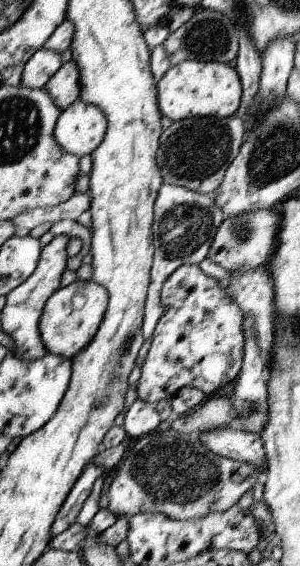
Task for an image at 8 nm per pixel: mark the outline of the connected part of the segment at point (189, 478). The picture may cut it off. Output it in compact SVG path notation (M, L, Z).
M155 429L149 435L135 439L131 449L129 447L125 449L125 457L119 463L119 467L115 469L117 477L113 479L113 483L109 485L109 491L107 491L107 499L109 499L107 511L111 511L113 515L125 515L127 519L131 519L133 515L139 515L139 513L161 513L161 515L167 515L169 519L177 519L177 521L199 519L207 513L227 511L229 507L237 505L239 497L253 487L253 483L263 473L263 469L265 469L265 465L257 469L249 463L239 463L239 461L215 455L201 443L199 435L181 435L173 429L167 429L161 433Z

